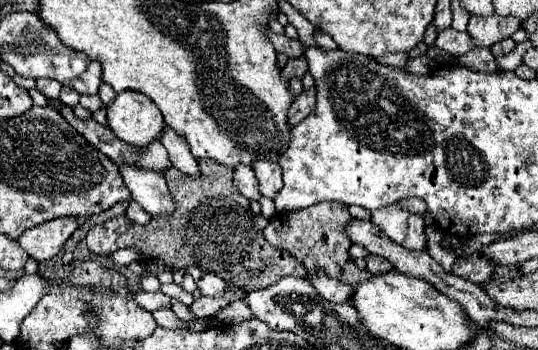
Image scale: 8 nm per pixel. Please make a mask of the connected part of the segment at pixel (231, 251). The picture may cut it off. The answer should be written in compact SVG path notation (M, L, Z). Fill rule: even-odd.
M202 159L198 165L202 171L202 177L198 177L198 179L192 179L176 169L164 171L168 191L174 199L174 211L168 217L152 217L144 227L132 223L128 217L116 217L116 219L102 223L102 225L94 225L86 237L88 249L98 255L108 255L108 253L114 253L122 247L134 247L134 249L138 249L140 255L144 255L144 257L140 257L140 261L142 259L162 261L162 263L166 263L170 267L178 267L178 269L196 265L206 273L216 273L224 281L244 281L246 291L264 289L264 287L274 285L278 279L288 277L288 275L306 277L306 269L298 263L296 257L292 257L290 253L286 253L282 249L268 245L268 241L262 235L264 227L268 225L268 219L264 219L262 215L256 217L250 211L250 201L246 197L242 197L240 191L232 183L232 169L218 165L212 159Z

